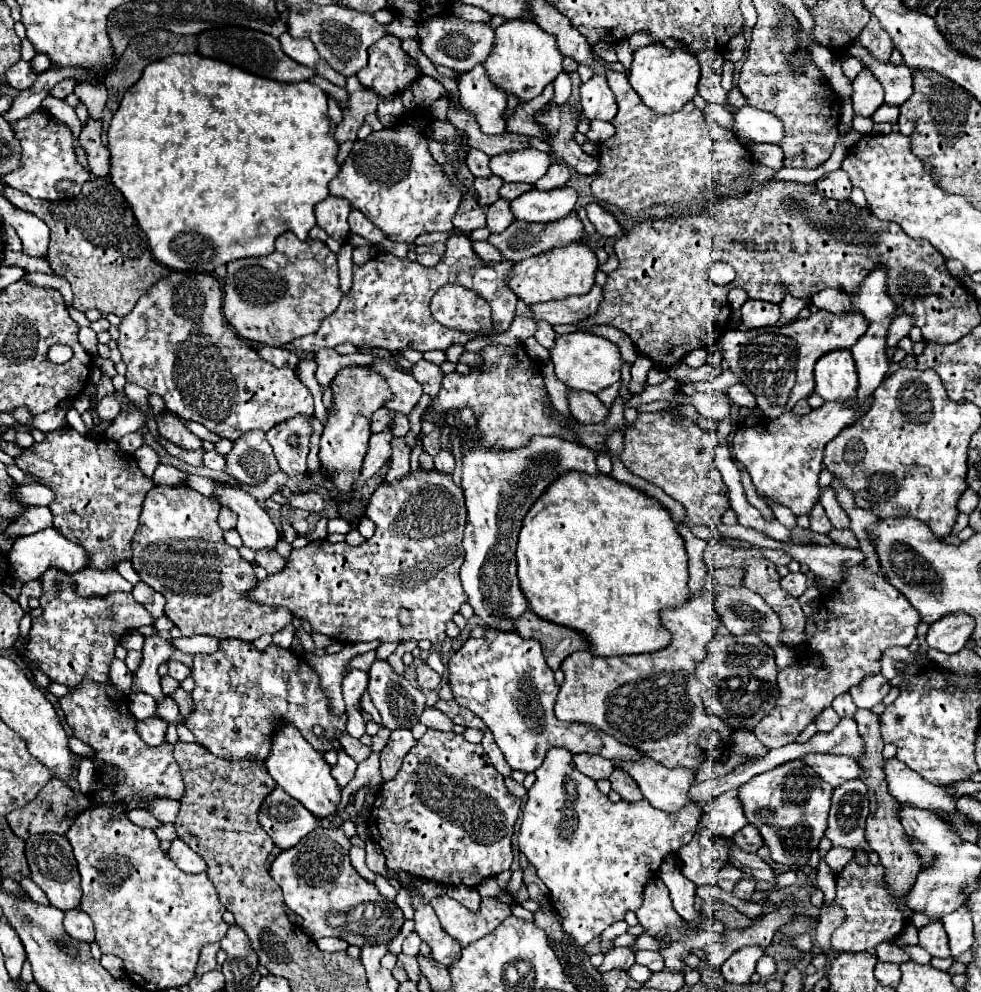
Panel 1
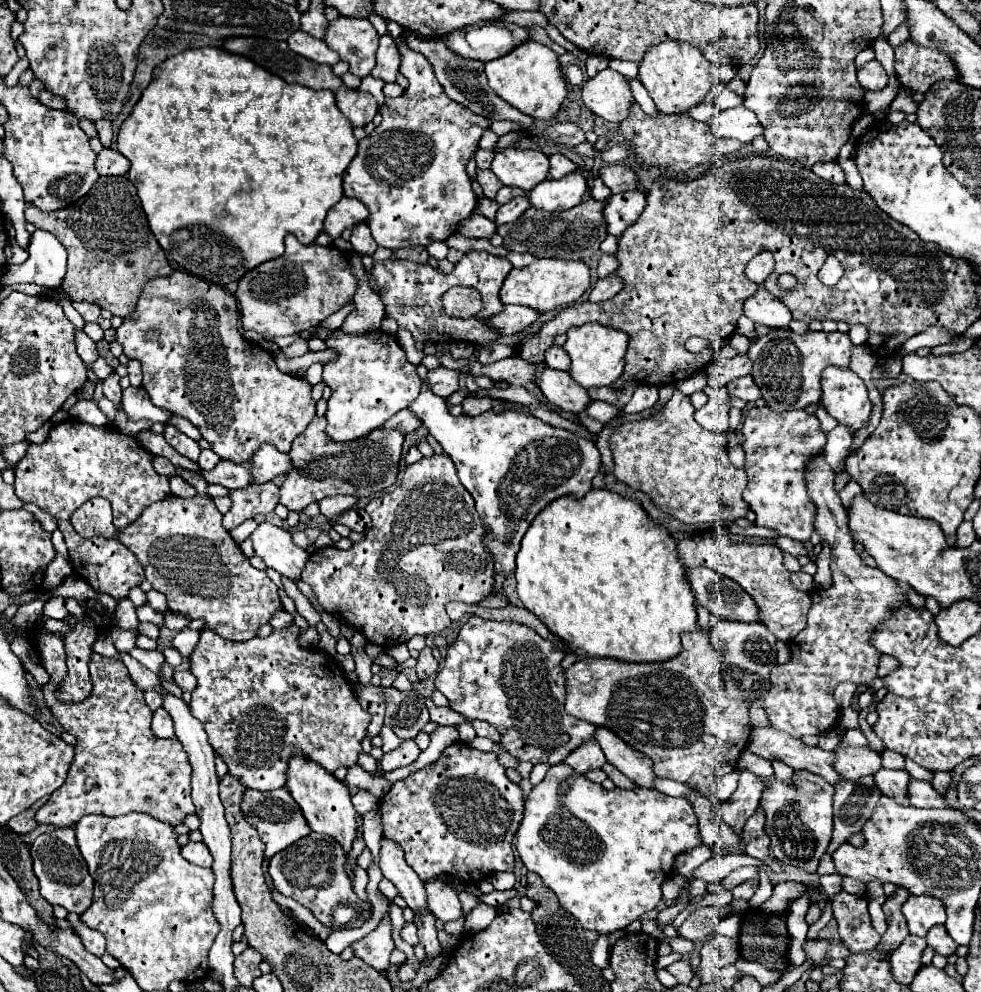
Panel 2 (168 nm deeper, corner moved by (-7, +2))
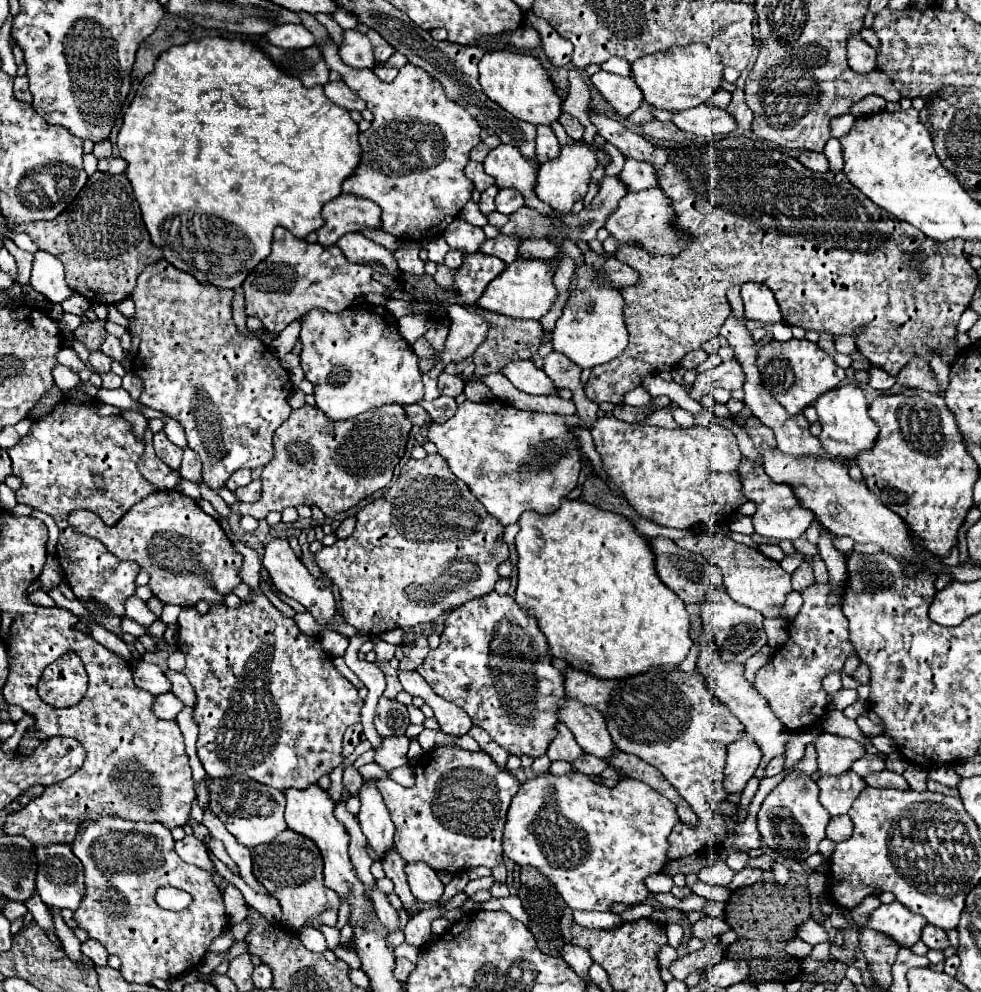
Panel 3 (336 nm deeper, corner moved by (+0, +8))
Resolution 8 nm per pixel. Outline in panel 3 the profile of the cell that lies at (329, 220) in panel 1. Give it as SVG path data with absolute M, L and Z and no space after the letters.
M342 194L322 208L324 226L318 230L318 244L334 246L344 234L362 228L380 230L380 206L368 198Z

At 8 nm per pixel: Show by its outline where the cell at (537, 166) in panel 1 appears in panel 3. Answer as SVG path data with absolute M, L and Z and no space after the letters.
M500 144L498 148L490 150L484 160L484 170L488 176L496 180L498 188L516 188L524 194L526 206L538 208L540 214L552 210L548 204L540 202L532 192L532 182L536 180L536 168L532 162L522 158L522 154L508 144Z

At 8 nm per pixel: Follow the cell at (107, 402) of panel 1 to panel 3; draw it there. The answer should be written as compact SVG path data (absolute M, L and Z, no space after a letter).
M96 350L96 352L90 354L90 364L92 364L98 372L108 372L112 360L110 360L102 350Z

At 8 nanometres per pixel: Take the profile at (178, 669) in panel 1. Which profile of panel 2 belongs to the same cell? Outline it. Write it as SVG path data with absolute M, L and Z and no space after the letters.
M177 670L175 674L173 674L173 680L175 680L175 684L185 692L185 690L193 690L195 686L197 686L197 680L195 680L195 676L191 674L191 670Z

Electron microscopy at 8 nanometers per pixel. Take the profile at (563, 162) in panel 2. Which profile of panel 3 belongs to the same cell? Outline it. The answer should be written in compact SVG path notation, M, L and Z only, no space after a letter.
M536 126L536 156L540 162L554 160L556 154L560 152L558 138L554 136L550 126Z

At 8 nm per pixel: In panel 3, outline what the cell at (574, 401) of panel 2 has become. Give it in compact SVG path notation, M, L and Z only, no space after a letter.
M516 360L504 366L502 374L522 392L526 394L556 394L558 388L552 384L552 380L534 366L532 360Z

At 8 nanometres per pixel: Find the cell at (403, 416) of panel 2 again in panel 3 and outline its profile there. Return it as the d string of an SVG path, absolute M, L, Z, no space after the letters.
M410 404L410 406L404 406L404 410L406 410L406 416L410 418L410 422L412 422L414 426L420 426L420 428L428 426L430 416L428 416L428 412L426 412L420 404Z

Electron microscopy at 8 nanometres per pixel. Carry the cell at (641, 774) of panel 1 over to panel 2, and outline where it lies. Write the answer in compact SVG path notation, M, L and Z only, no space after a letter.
M603 726L597 728L595 738L601 744L601 748L603 748L609 764L613 764L615 768L619 768L637 786L651 788L651 784L655 782L655 772L651 770L649 756L643 756L643 752L635 752L619 736L615 736L613 732L609 732Z

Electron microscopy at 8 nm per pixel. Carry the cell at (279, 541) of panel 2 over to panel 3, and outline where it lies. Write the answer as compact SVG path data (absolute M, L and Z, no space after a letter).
M282 538L270 540L270 542L266 544L266 548L264 548L264 562L262 562L262 564L264 564L264 568L268 570L268 574L270 574L272 582L274 582L274 586L278 586L278 590L280 590L284 596L288 596L288 598L292 598L292 600L296 600L296 602L300 602L300 604L306 608L306 612L310 612L310 614L314 616L314 620L316 620L316 624L320 626L322 632L324 632L324 630L334 630L334 632L340 632L340 634L346 636L346 638L350 638L350 636L356 634L356 630L352 630L352 626L340 626L340 624L334 620L336 600L334 600L332 590L330 590L328 586L324 586L318 578L314 578L314 576L308 572L308 568L306 568L306 566L296 558L296 554L292 552L288 540L282 540Z

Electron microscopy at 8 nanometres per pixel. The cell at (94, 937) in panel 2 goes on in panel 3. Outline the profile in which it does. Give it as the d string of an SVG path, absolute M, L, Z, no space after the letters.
M96 940L84 942L82 944L82 954L86 954L94 962L94 966L106 966L108 964L108 952L106 952L106 948L100 942L96 942Z

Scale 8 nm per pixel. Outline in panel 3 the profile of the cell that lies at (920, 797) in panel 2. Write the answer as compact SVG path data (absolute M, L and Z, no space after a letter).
M882 770L882 772L868 774L868 776L864 776L864 782L868 786L874 786L874 788L900 788L900 790L906 790L908 788L904 776L894 774L890 770Z

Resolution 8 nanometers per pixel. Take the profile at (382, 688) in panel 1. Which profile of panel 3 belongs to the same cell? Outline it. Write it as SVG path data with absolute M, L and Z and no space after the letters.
M382 696L378 706L376 706L374 726L376 726L376 732L382 738L402 736L406 732L406 728L410 726L410 718L408 718L406 706L396 702L396 700L388 700L388 698Z

